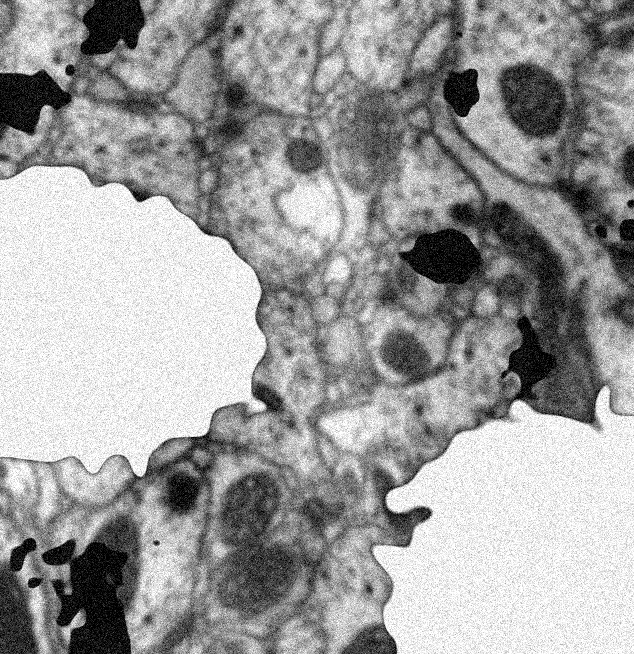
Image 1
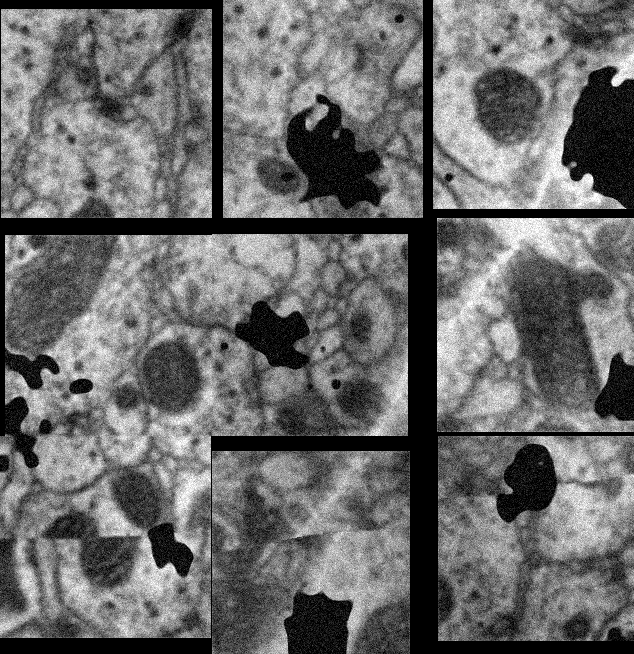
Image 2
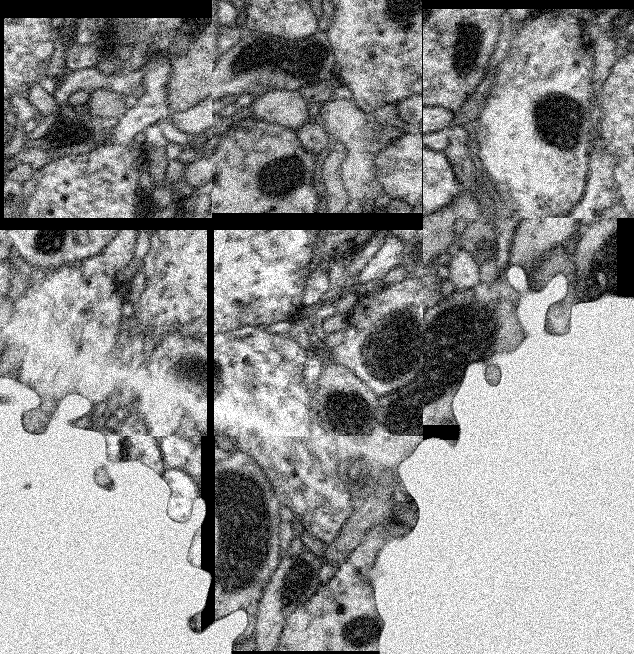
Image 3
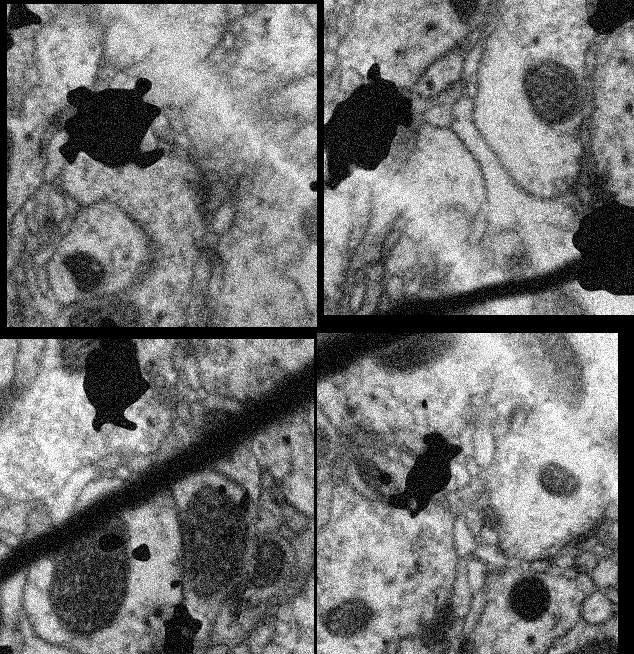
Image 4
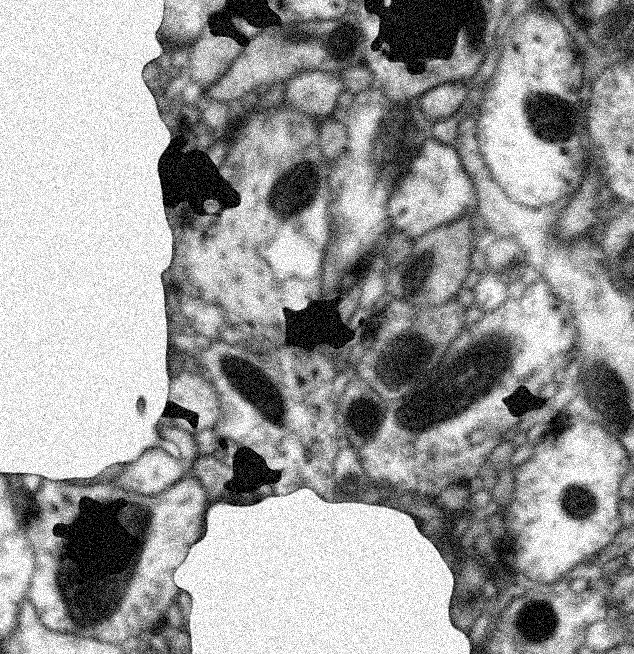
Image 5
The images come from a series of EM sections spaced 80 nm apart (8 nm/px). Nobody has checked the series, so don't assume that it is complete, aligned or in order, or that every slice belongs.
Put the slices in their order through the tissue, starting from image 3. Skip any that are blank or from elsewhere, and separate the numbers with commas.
3, 5, 4, 1, 2

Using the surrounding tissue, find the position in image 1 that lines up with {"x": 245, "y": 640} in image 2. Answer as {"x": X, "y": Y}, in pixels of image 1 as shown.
{"x": 247, "y": 603}

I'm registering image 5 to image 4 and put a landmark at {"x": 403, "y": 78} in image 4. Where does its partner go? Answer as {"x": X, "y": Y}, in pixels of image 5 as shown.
{"x": 412, "y": 87}

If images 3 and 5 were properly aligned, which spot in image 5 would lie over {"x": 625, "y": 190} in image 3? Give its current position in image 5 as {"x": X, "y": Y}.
{"x": 627, "y": 176}

